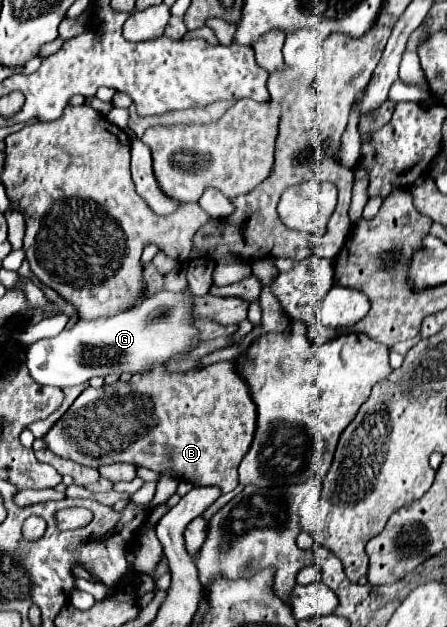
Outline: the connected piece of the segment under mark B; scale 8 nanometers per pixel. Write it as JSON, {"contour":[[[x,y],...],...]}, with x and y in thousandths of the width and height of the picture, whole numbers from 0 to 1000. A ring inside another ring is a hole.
{"contour":[[[526,576],[477,579],[418,595],[378,595],[369,582],[347,582],[333,592],[302,595],[289,608],[262,608],[221,620],[195,617],[154,656],[105,687],[96,703],[123,726],[177,742],[351,742],[351,754],[387,751],[391,761],[432,774],[481,774],[494,777],[499,786],[512,786],[535,774],[530,745],[557,719],[570,691],[570,662],[570,643],[557,633],[557,617],[544,614],[544,604],[526,595]]]}

